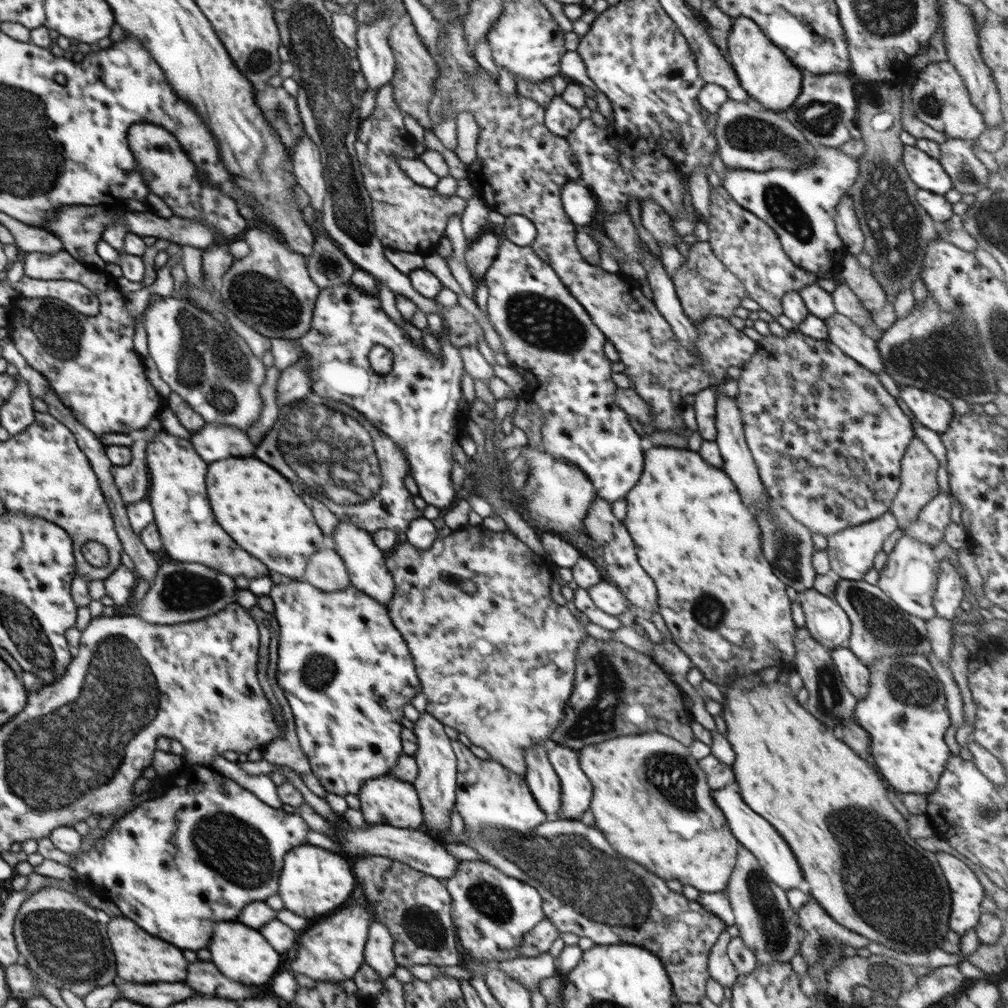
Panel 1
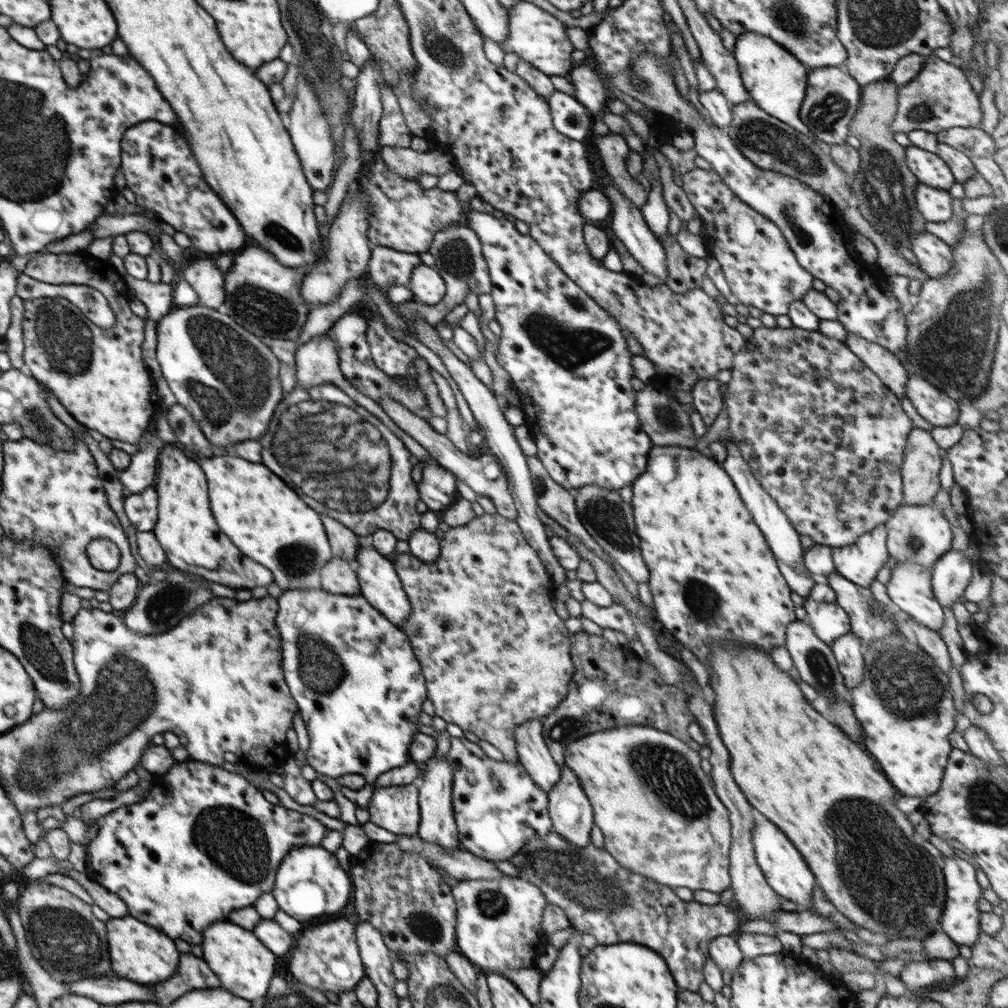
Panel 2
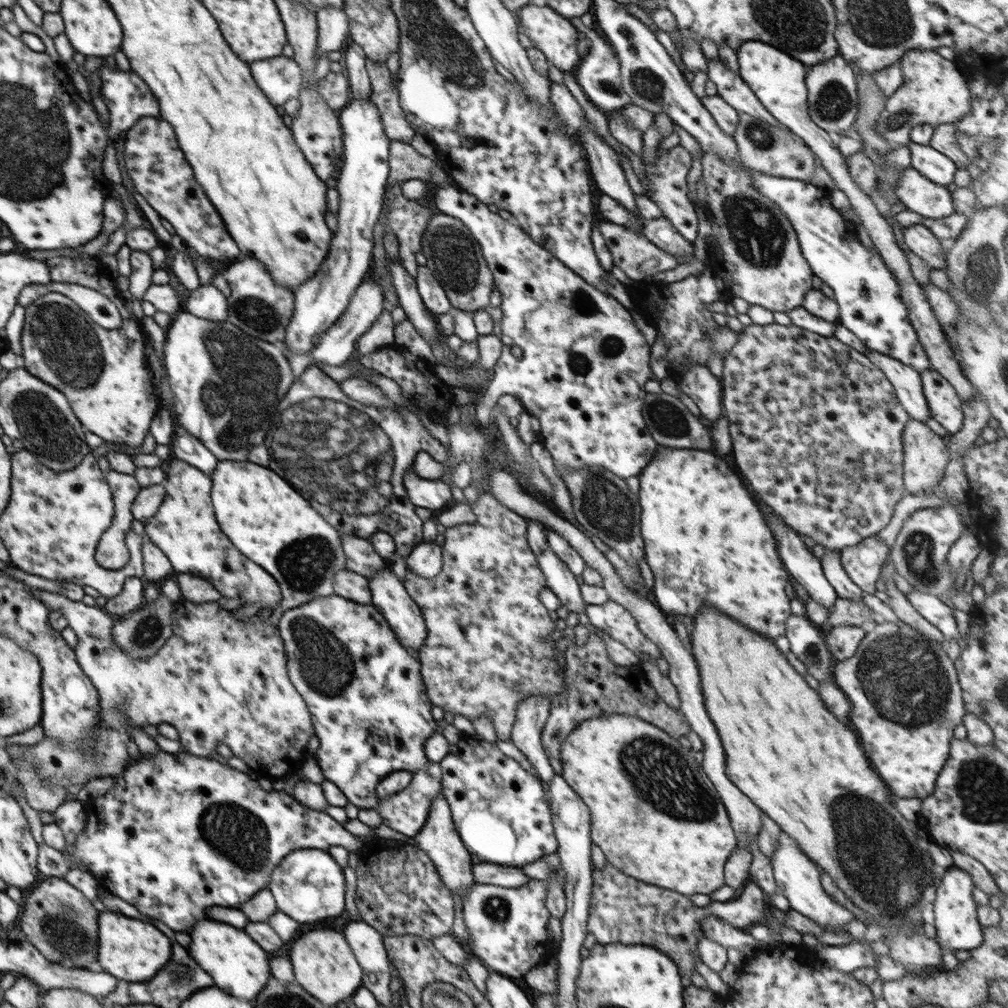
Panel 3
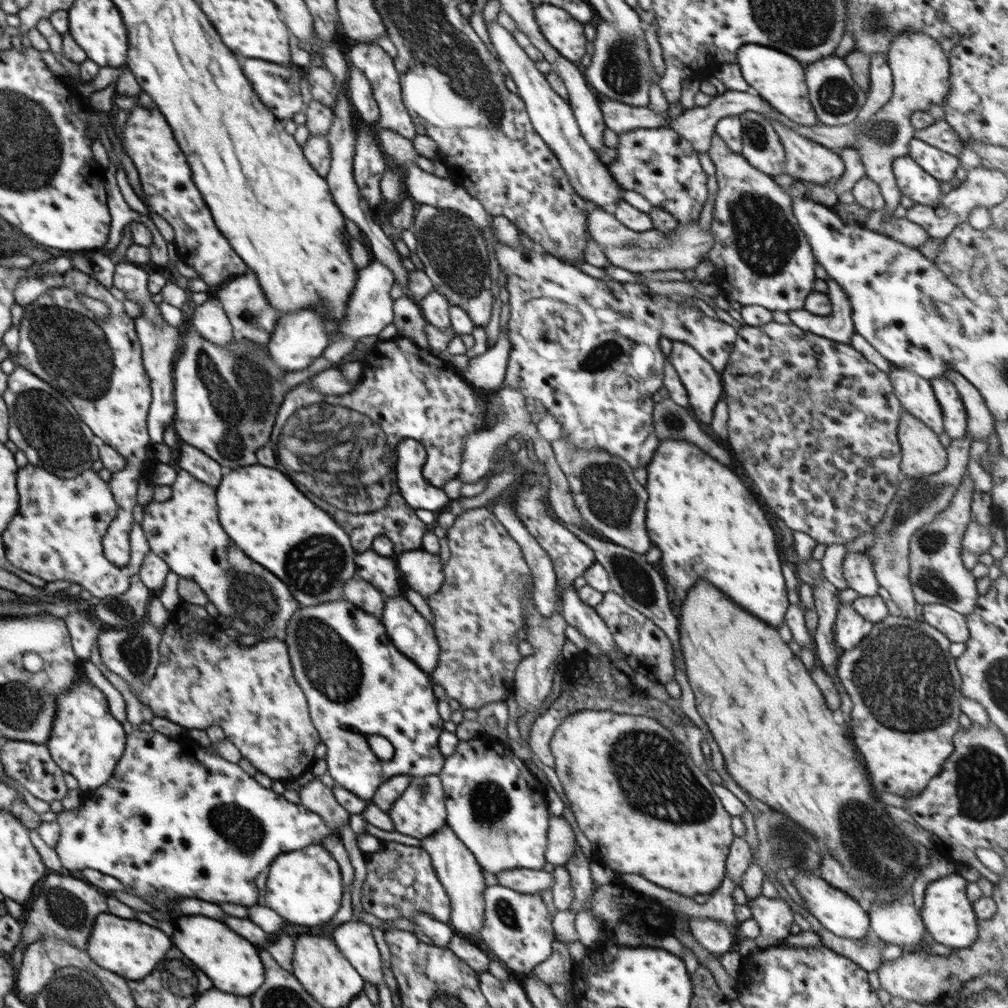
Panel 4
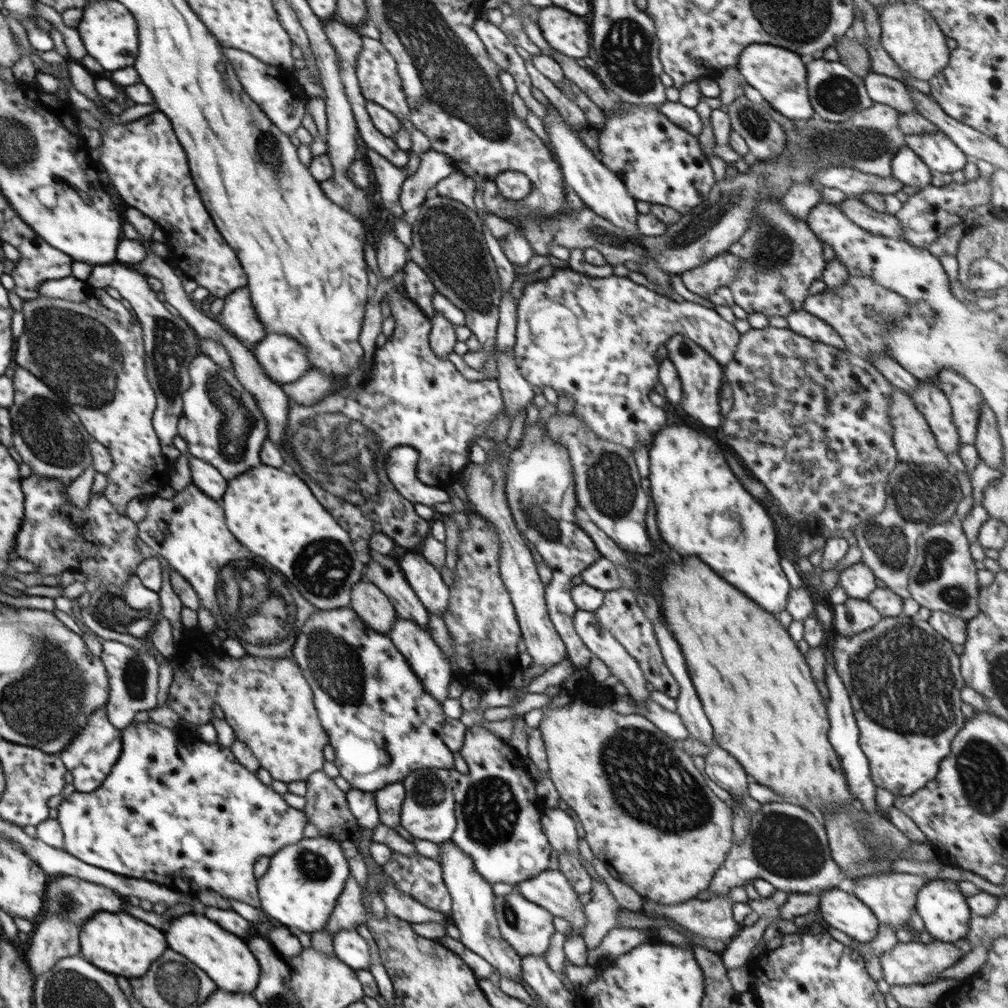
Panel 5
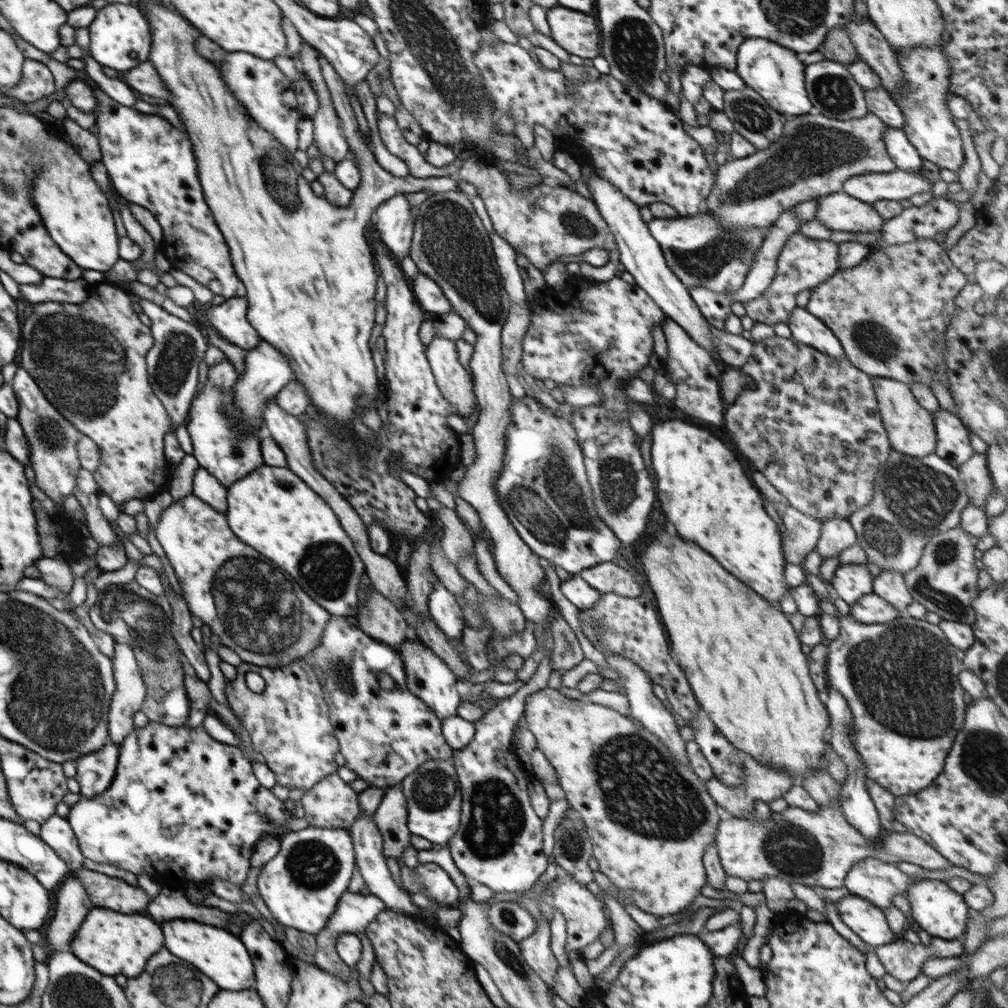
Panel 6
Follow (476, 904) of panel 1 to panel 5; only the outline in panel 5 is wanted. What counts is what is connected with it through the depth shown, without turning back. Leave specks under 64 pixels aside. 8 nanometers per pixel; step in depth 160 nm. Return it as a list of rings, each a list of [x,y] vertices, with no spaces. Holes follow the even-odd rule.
[[[506,894],[496,896],[494,900],[499,930],[506,942],[517,952],[520,958],[524,956],[544,956],[550,944],[550,937],[554,934],[553,914],[548,910],[526,900],[521,894]]]

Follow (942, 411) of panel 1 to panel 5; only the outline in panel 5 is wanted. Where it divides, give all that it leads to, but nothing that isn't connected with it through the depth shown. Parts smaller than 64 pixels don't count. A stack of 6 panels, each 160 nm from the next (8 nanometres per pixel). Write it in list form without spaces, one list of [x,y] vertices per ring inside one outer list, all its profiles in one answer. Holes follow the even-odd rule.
[[[952,370],[938,373],[940,387],[947,396],[952,412],[952,423],[958,429],[961,444],[973,445],[976,440],[978,413],[985,400],[976,386]]]

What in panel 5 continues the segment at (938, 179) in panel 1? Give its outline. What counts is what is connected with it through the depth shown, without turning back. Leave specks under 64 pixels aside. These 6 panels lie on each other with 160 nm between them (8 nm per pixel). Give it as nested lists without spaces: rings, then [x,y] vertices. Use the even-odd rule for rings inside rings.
[[[942,131],[905,135],[905,139],[906,146],[932,170],[951,174],[967,163],[967,155]]]

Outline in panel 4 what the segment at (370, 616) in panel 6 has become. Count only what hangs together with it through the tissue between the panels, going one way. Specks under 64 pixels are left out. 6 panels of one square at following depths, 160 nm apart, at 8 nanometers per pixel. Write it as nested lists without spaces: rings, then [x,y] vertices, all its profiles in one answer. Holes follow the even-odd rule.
[[[356,576],[348,580],[343,586],[343,598],[356,604],[364,612],[373,614],[376,619],[382,619],[384,595],[364,579]]]

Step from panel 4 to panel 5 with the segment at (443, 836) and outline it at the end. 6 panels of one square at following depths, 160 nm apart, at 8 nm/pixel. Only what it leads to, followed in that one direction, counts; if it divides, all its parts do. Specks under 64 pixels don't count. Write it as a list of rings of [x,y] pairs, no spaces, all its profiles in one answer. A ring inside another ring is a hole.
[[[454,842],[440,843],[438,862],[443,871],[444,884],[452,898],[449,919],[459,928],[462,944],[490,963],[495,973],[500,973],[510,980],[520,980],[522,977],[521,958],[506,942],[499,930],[494,906],[496,896],[493,894],[490,883],[476,872],[470,856],[462,852],[462,849],[458,848]]]

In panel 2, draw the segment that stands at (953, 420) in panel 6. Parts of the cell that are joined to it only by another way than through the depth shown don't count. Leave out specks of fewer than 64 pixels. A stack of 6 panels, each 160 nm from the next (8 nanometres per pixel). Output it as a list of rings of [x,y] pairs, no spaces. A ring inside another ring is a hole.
[[[847,331],[844,344],[866,363],[866,368],[872,370],[890,391],[898,398],[906,397],[906,383],[909,376],[900,360],[884,346],[862,339],[858,334]]]

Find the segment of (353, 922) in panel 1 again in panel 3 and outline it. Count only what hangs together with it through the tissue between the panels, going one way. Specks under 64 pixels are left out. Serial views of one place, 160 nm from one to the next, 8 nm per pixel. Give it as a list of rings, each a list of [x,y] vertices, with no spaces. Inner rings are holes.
[[[330,929],[312,930],[304,934],[292,944],[290,958],[294,964],[293,974],[297,983],[327,1006],[337,1005],[342,1000],[350,1000],[350,997],[363,986],[362,968],[342,932]]]

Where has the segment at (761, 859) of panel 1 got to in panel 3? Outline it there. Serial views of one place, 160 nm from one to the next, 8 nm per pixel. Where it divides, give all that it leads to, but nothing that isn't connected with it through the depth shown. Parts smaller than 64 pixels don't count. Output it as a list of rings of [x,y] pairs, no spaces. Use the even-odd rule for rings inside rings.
[[[778,840],[778,846],[772,858],[770,858],[770,864],[778,892],[788,900],[789,905],[787,908],[794,909],[825,928],[828,928],[828,926],[833,926],[834,928],[845,926],[845,924],[847,925],[848,922],[852,922],[852,919],[855,918],[855,914],[851,910],[836,904],[832,900],[832,896],[828,896],[822,890],[822,884],[820,884],[821,874],[816,864],[798,848],[788,846],[786,842],[779,843]]]

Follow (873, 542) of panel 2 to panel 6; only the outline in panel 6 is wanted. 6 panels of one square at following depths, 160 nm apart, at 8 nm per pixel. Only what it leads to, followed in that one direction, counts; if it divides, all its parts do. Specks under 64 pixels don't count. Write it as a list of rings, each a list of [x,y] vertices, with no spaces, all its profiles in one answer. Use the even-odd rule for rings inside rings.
[[[865,564],[839,565],[831,580],[839,597],[849,606],[873,592],[873,576]]]

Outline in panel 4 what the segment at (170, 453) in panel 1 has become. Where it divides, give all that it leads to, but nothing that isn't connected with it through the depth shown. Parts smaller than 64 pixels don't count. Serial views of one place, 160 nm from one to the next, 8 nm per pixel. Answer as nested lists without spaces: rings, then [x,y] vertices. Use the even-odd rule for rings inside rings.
[[[181,469],[177,471],[171,488],[172,495],[168,500],[150,502],[143,507],[143,520],[139,524],[146,535],[150,551],[139,570],[141,581],[156,593],[170,571],[182,578],[192,578],[201,586],[221,616],[225,616],[228,621],[242,622],[246,630],[244,634],[254,634],[254,630],[258,630],[257,642],[266,638],[284,641],[286,627],[301,604],[292,598],[282,580],[250,560],[228,538],[218,522],[216,492],[212,487]]]

